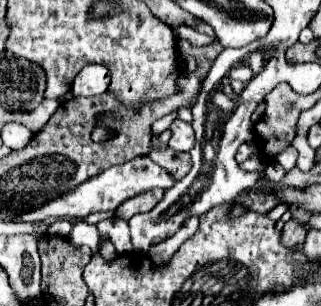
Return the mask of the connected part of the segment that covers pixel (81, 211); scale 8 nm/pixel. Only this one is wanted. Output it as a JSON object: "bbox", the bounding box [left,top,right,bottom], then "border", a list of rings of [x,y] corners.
{"bbox":[22,157,176,221],"border":[[[136,157],[128,163],[110,167],[108,171],[88,179],[88,183],[82,183],[80,187],[76,187],[76,191],[70,191],[68,195],[62,195],[54,201],[44,203],[42,207],[36,207],[34,211],[30,211],[28,215],[22,215],[22,221],[50,221],[50,219],[58,219],[58,217],[68,217],[68,219],[76,219],[76,217],[86,217],[90,213],[100,213],[100,211],[114,211],[120,203],[124,203],[126,199],[140,195],[144,191],[150,189],[170,189],[176,185],[176,179],[172,175],[168,175],[168,171],[164,171],[160,165],[152,163],[148,157]]]}

